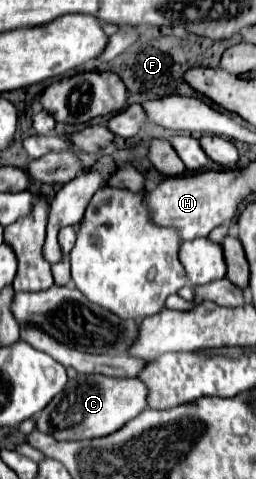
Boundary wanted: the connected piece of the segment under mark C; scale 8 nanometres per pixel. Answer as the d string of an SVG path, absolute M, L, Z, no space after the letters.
M76 375L60 395L36 417L36 431L48 433L58 441L80 441L110 435L146 409L148 389L138 377L114 379L104 375Z

